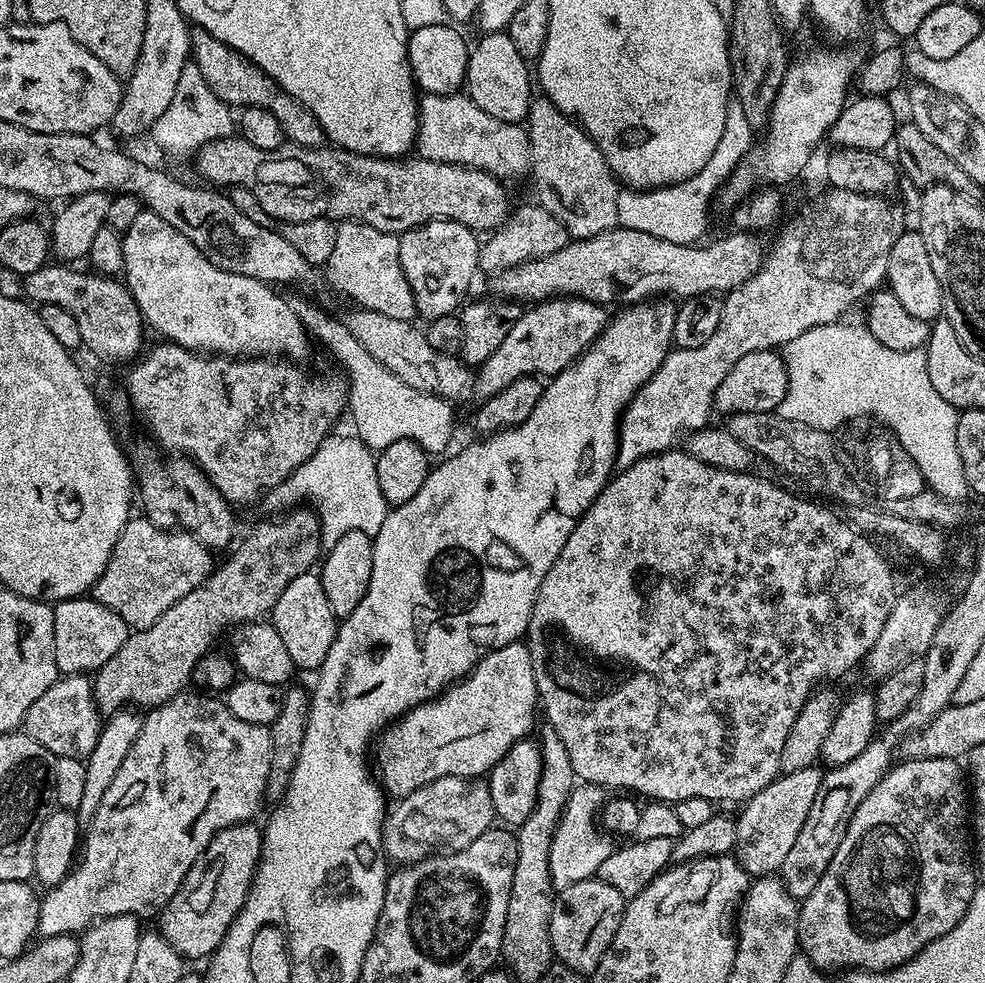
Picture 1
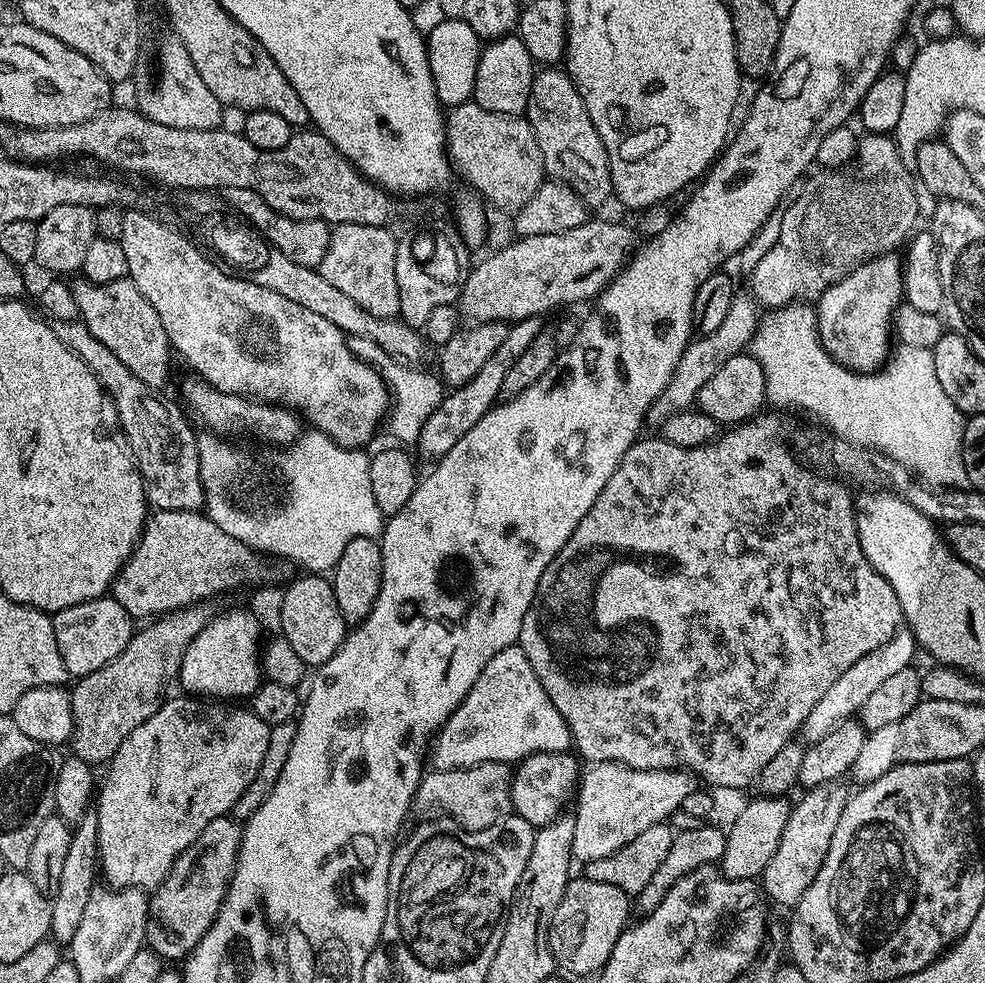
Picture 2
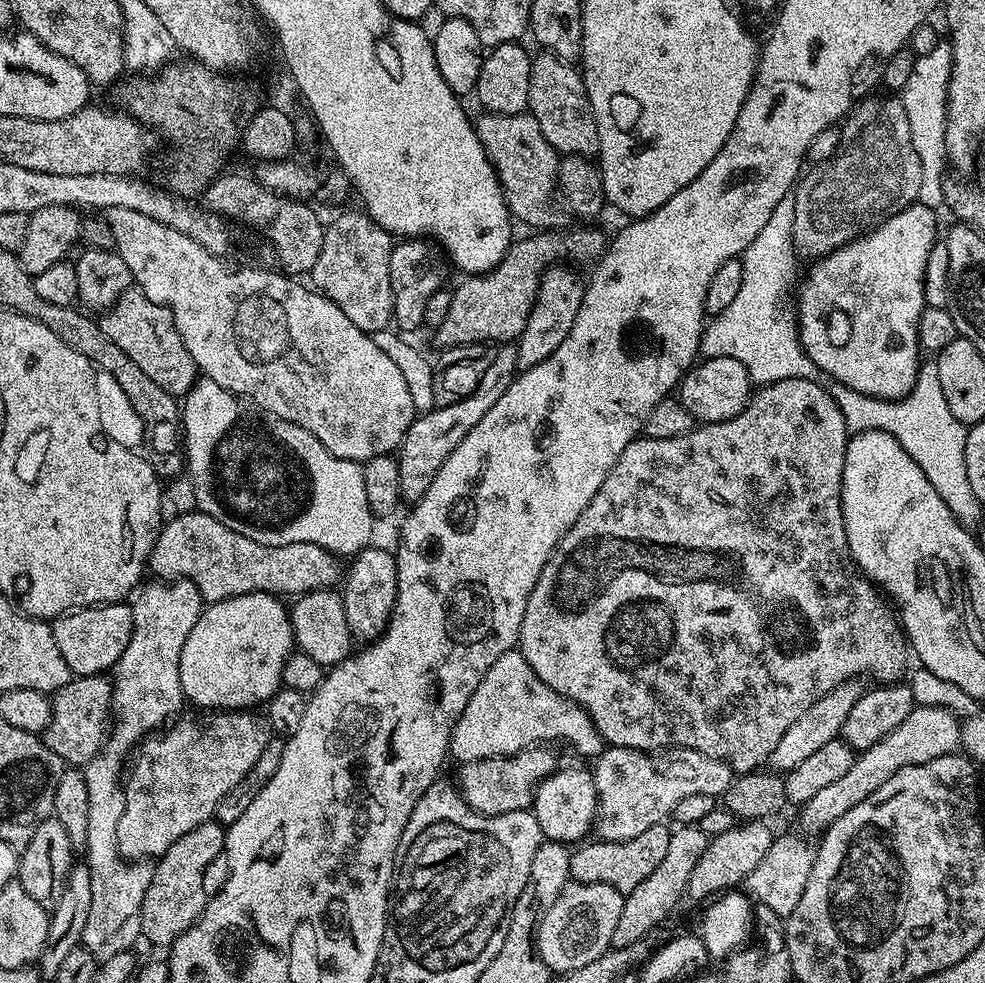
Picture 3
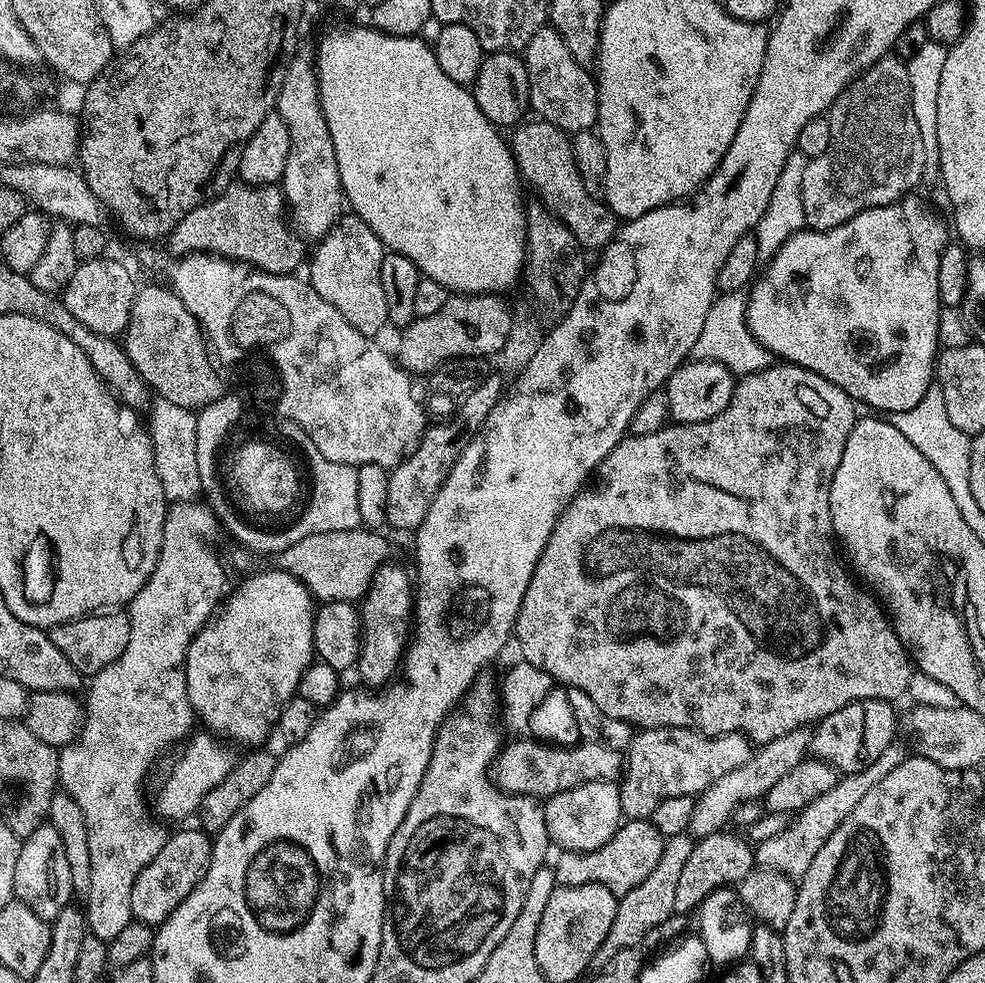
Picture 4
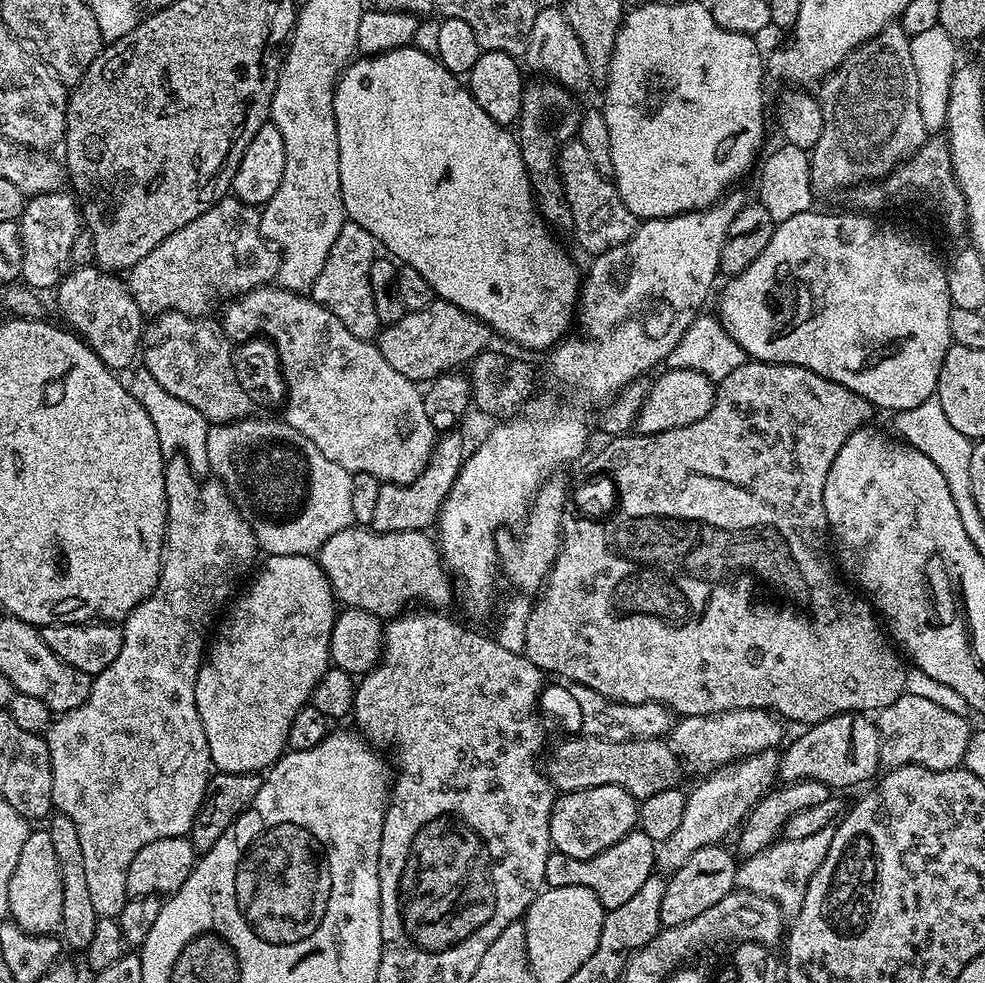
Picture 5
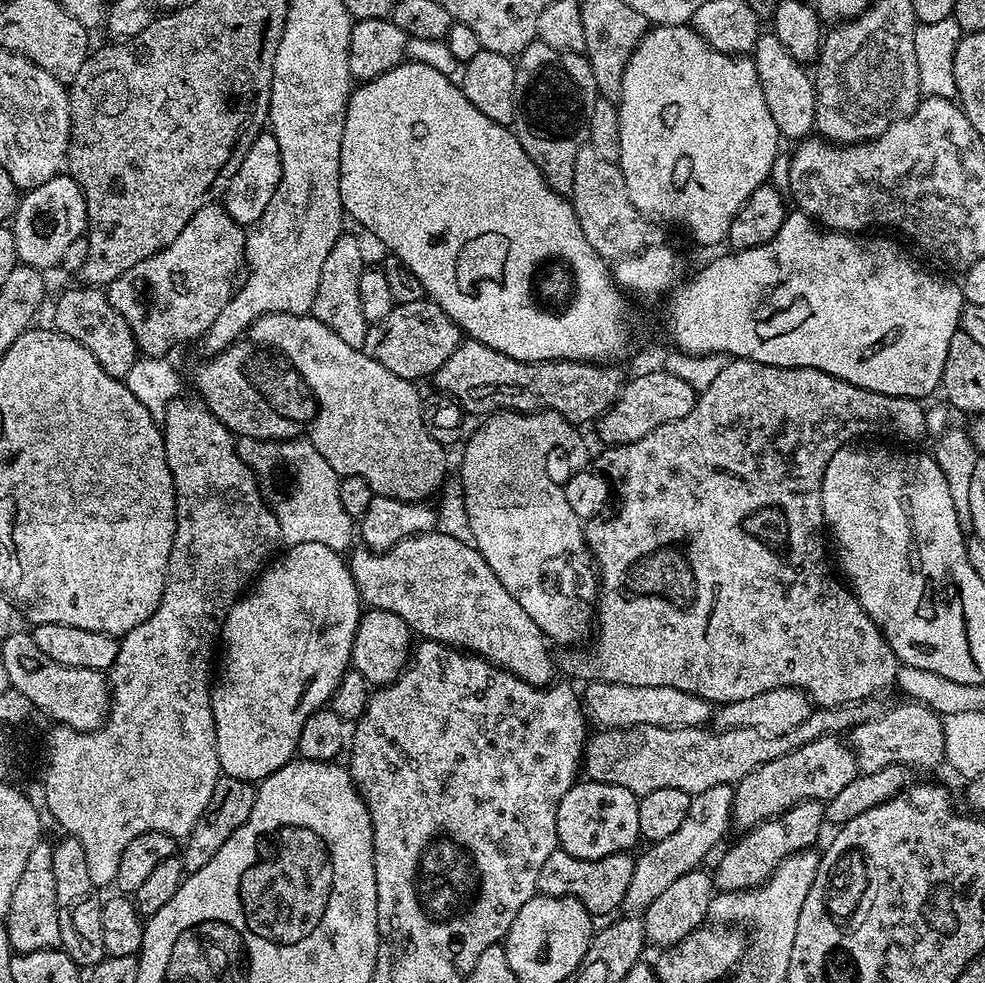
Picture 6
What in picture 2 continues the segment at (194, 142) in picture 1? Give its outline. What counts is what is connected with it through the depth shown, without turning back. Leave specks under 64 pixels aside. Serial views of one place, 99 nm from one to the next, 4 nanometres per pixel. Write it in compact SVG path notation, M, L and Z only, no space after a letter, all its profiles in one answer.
M169 35L168 40L160 44L160 81L138 103L138 110L146 118L154 122L162 122L162 126L178 126L178 130L210 130L221 127L220 112L222 105L210 90L206 90L206 82L198 75L194 62L190 62L190 54L186 54L186 46L177 36Z

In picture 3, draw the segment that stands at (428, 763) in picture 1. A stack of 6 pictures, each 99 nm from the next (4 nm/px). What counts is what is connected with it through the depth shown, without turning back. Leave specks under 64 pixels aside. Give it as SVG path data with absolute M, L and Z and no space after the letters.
M513 650L502 654L502 658L498 658L498 662L494 662L494 666L490 666L490 670L486 670L482 682L478 682L478 690L474 690L474 694L470 698L466 710L462 710L462 714L456 719L456 724L452 727L452 737L450 738L448 751L453 761L455 759L460 760L459 763L461 765L466 765L471 760L481 760L482 758L490 758L491 756L509 756L515 752L520 752L523 748L531 748L539 745L541 742L548 742L544 740L565 740L578 755L589 756L589 758L599 756L606 747L603 738L600 737L598 730L594 726L594 722L588 717L588 711L580 707L579 704L574 703L574 701L566 699L562 694L550 690L550 686L546 686L546 682L542 682L542 678L538 678L538 674L534 674L534 670L530 670L530 662L526 662L524 655L519 650Z

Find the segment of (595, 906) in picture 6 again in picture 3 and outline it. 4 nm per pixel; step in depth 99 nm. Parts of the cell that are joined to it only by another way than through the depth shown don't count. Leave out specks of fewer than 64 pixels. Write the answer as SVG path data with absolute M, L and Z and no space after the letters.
M663 823L650 826L650 830L629 840L597 839L596 844L581 843L570 858L570 877L577 884L605 884L626 894L634 890L634 886L640 885L662 863L671 833L672 828Z

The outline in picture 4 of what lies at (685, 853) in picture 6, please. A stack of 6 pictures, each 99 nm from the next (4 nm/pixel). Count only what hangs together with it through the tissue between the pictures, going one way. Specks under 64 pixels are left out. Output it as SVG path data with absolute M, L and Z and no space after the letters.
M808 728L790 730L790 734L782 734L782 738L774 738L774 742L759 745L758 750L753 751L752 756L742 762L738 770L730 770L730 774L724 774L696 797L694 806L694 818L690 818L688 832L693 837L709 836L715 832L725 831L729 823L732 811L740 803L759 801L775 786L789 770L794 770L798 762L802 762L809 755L812 746L812 732Z

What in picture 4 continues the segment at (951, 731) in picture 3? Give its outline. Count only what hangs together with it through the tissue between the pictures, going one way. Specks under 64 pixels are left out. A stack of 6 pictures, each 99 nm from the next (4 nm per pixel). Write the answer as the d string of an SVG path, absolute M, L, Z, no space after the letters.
M893 742L890 746L886 746L886 750L882 750L882 754L875 762L870 762L866 766L866 770L841 775L831 790L826 790L826 794L814 798L814 802L810 802L795 813L791 824L782 834L755 845L755 863L765 868L772 868L783 876L793 878L804 876L806 870L810 870L810 862L814 862L814 854L818 854L818 850L826 846L826 838L830 838L830 834L834 834L834 830L838 830L838 826L846 822L846 818L850 818L850 810L854 810L854 806L862 802L862 797L873 786L878 786L878 782L882 782L882 778L886 778L886 774L890 774L890 770L894 770L905 758L906 751L904 752L903 746L900 742Z

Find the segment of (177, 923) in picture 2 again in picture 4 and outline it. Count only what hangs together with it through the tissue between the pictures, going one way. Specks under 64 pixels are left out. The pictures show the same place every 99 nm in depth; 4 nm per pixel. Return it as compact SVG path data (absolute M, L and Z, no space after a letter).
M199 827L173 831L158 854L138 874L134 880L134 890L130 890L130 910L133 921L159 926L198 886L198 882L208 869L212 857L213 837Z

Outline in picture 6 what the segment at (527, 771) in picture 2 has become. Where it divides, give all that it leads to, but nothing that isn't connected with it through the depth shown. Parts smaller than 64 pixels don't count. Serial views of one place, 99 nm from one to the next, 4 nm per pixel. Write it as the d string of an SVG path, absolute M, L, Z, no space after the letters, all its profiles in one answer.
M584 778L573 784L558 802L558 834L556 842L559 851L574 854L574 858L601 860L610 854L628 852L641 839L638 826L640 801L622 786L606 782L594 782Z

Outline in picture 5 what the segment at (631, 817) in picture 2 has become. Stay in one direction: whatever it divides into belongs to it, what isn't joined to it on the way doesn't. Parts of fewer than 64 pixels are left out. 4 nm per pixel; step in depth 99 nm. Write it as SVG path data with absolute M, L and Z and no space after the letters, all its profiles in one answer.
M739 708L709 716L679 717L670 733L670 743L685 765L715 770L767 748L779 749L785 743L784 727L785 721L767 708Z

